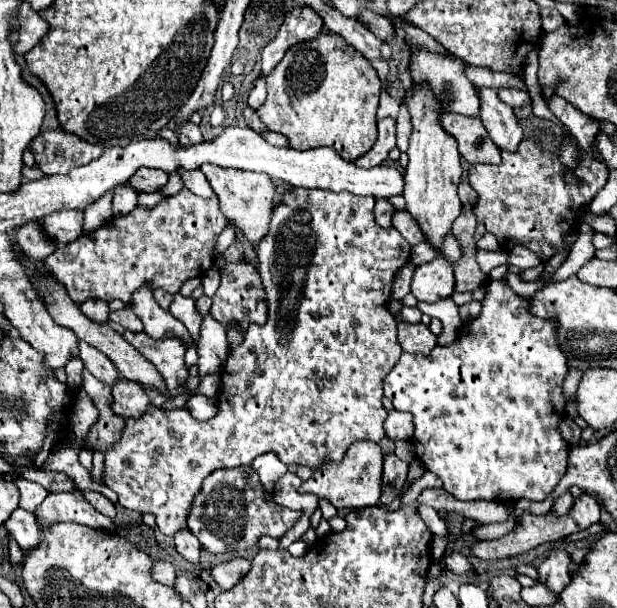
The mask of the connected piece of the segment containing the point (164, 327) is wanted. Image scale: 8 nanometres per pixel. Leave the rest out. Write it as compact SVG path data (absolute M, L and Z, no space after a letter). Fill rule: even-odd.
M141 288L139 292L135 292L133 300L131 300L131 310L139 316L139 320L145 326L145 334L155 338L155 340L163 340L163 338L179 338L183 340L185 346L193 344L191 334L187 332L185 324L181 320L177 320L175 316L171 316L171 312L159 308L159 304L153 298L153 290L151 288Z

